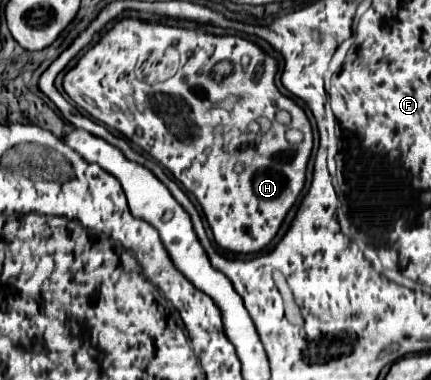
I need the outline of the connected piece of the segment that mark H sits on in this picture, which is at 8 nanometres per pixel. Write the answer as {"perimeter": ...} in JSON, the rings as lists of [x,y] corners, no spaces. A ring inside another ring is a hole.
{"perimeter":[[[125,16],[77,60],[77,64],[65,74],[63,88],[81,110],[145,150],[149,156],[161,162],[175,176],[175,180],[183,184],[184,189],[195,194],[209,222],[215,244],[221,250],[231,254],[257,254],[277,236],[283,220],[297,202],[305,186],[305,170],[313,148],[307,114],[293,98],[277,90],[277,72],[277,60],[269,56],[261,46],[241,36],[219,36],[209,34],[203,28],[171,26],[159,20]],[[157,44],[177,48],[177,52],[181,54],[181,64],[173,78],[157,84],[145,84],[135,76],[133,70],[139,54],[147,46]],[[219,60],[231,60],[235,66],[233,76],[215,82],[209,78],[209,74]],[[277,110],[287,110],[291,114],[289,126],[281,126],[275,120]],[[287,130],[299,130],[303,134],[303,140],[291,144],[285,136]]]}

